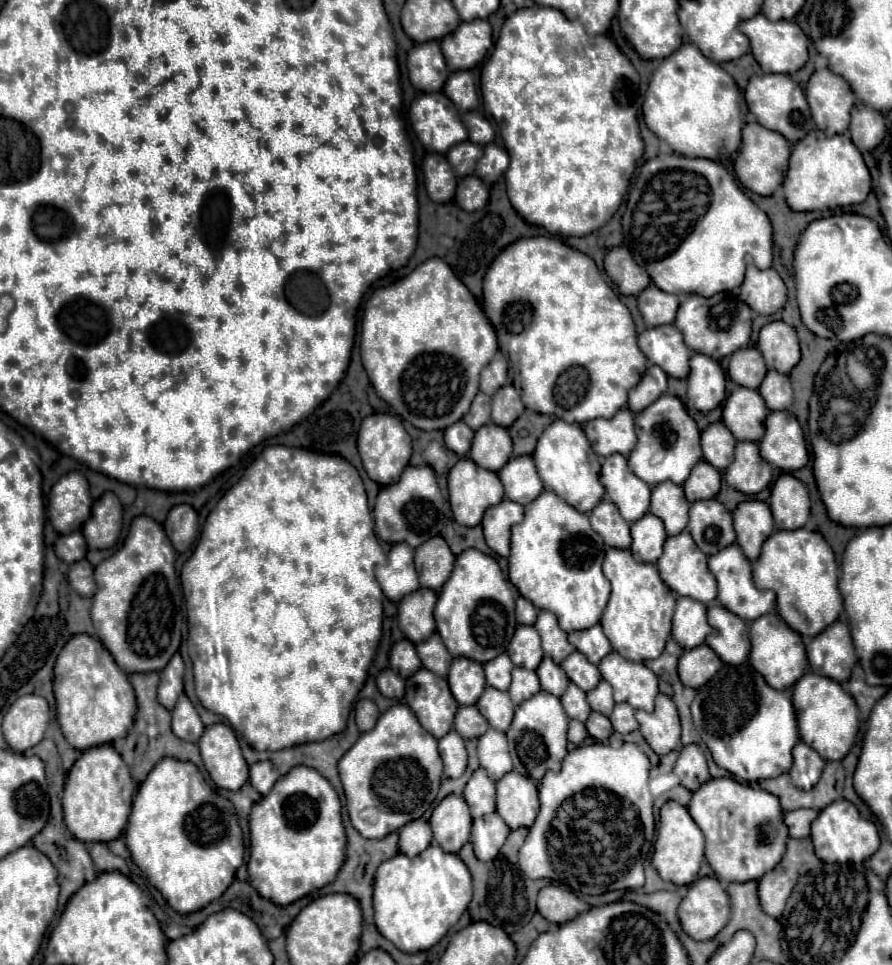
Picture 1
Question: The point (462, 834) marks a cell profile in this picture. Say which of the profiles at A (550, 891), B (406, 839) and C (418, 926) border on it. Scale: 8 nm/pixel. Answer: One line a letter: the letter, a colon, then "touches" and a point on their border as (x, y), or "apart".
A: apart
B: touches (431, 830)
C: touches (442, 848)

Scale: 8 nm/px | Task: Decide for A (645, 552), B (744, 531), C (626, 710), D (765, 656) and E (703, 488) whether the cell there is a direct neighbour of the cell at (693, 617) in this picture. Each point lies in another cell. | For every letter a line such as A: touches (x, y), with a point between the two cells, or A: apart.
A: apart
B: apart
C: apart
D: apart
E: apart

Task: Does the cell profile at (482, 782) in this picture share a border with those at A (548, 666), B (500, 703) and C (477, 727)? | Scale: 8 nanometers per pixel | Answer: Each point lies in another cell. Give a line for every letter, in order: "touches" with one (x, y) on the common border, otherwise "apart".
A: apart
B: apart
C: apart

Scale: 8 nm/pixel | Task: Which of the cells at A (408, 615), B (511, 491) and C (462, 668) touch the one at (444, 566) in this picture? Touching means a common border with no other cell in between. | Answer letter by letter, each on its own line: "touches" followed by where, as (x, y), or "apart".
A: touches (429, 588)
B: apart
C: apart

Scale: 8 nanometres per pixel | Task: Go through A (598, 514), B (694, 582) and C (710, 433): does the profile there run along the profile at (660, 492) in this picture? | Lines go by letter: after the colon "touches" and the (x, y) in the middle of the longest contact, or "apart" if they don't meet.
A: apart
B: touches (676, 533)
C: apart

